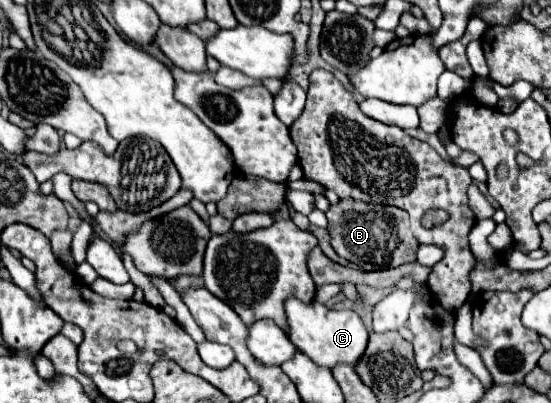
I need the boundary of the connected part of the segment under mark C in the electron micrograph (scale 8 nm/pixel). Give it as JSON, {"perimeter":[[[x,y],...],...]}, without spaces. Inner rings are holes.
{"perimeter":[[[288,298],[288,304],[284,304],[286,310],[286,322],[288,322],[288,338],[290,342],[310,356],[318,366],[334,368],[336,364],[356,364],[358,358],[364,354],[368,344],[368,332],[358,318],[354,310],[328,310],[320,302],[304,304],[298,298]]]}

